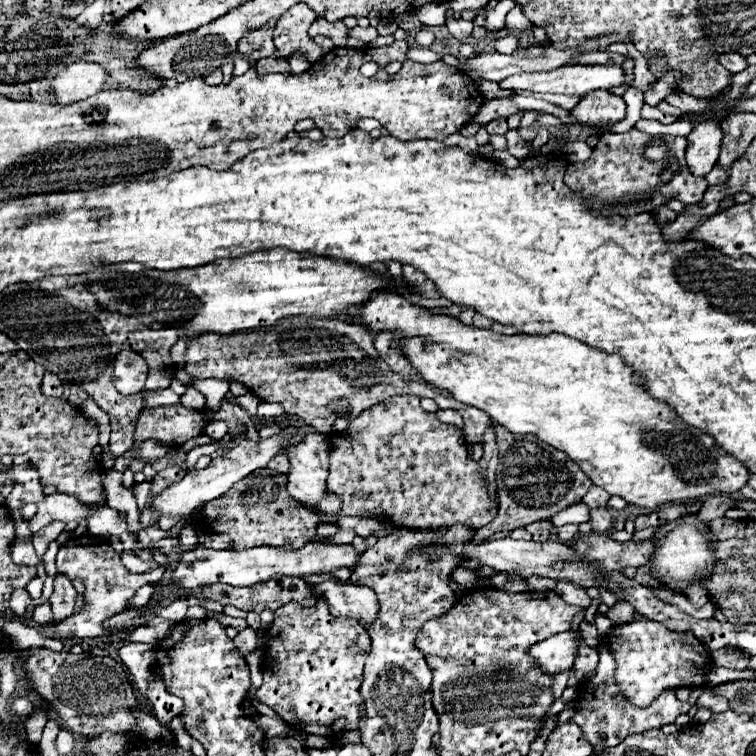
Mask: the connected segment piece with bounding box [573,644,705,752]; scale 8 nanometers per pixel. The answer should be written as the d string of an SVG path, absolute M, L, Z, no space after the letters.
M605 644L605 650L599 648L599 666L597 666L595 676L587 684L589 684L589 690L583 692L583 698L587 700L587 706L579 706L577 714L573 716L573 722L581 726L581 730L585 732L585 738L591 742L591 746L595 748L595 752L603 752L605 748L617 746L629 734L647 732L647 730L661 728L665 724L675 722L675 718L679 714L687 714L689 712L689 708L695 704L697 696L701 694L701 690L705 690L703 686L701 688L695 688L691 692L691 698L687 702L679 702L675 698L675 690L665 690L647 708L635 708L623 696L623 692L619 690L619 686L615 682L615 660L613 660L613 654L609 650L609 644Z

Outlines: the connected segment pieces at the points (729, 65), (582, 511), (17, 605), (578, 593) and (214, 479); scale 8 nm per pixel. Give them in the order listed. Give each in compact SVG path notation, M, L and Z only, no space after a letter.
M721 54L719 56L719 60L721 60L721 64L729 70L729 72L741 72L741 70L745 70L749 64L747 64L747 58L741 58L739 54Z
M575 504L573 508L567 508L565 512L559 512L557 516L553 516L549 522L555 528L561 528L565 524L583 524L591 520L591 510L585 504Z
M17 590L17 592L13 592L13 596L11 596L11 612L17 616L17 618L21 618L23 614L25 614L25 608L29 606L29 602L31 602L31 598L29 598L29 594L27 594L27 590Z
M557 582L555 592L557 592L559 596L563 596L565 602L575 604L575 606L579 606L579 608L589 608L589 606L591 606L591 598L587 596L587 592L585 592L583 588L573 588L573 584Z
M289 426L287 430L271 436L271 438L261 438L259 442L251 442L247 438L243 438L235 448L231 448L227 454L219 456L219 458L213 458L211 464L205 468L205 470L191 470L189 474L185 474L185 478L181 482L175 482L171 484L169 488L163 490L163 494L159 494L153 502L153 508L159 512L159 516L177 516L177 514L183 514L183 516L193 516L195 510L219 496L223 496L235 482L243 480L247 474L251 474L253 470L257 468L265 468L267 462L281 454L281 448L285 448L285 442L287 438L297 442L301 440L303 436L303 428L297 428L297 426Z

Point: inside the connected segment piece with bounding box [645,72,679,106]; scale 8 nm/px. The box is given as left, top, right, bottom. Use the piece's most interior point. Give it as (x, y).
(665, 86)

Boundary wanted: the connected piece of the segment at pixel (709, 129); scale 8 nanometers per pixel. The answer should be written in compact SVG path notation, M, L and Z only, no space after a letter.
M709 118L695 124L695 130L687 136L687 166L691 174L705 176L711 172L711 168L717 164L719 158L719 146L723 132L719 128L717 118Z

